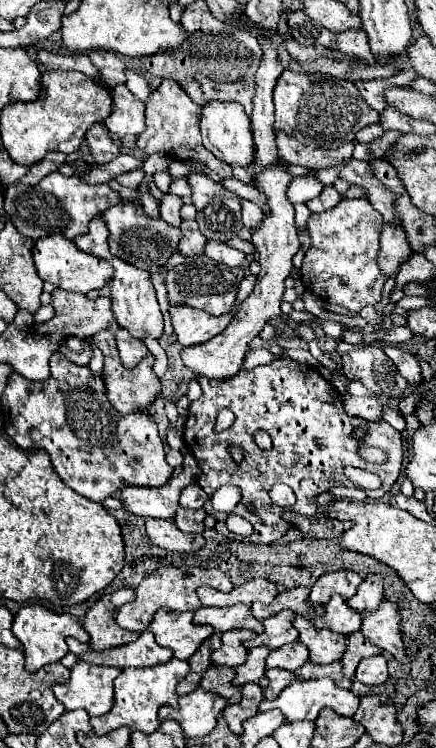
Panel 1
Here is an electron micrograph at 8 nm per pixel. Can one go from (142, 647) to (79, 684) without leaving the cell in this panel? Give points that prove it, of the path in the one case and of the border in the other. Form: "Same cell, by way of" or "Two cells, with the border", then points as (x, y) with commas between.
Two cells, with the border (79, 660), (86, 661), (86, 663), (91, 663), (92, 665), (119, 667), (121, 670)

